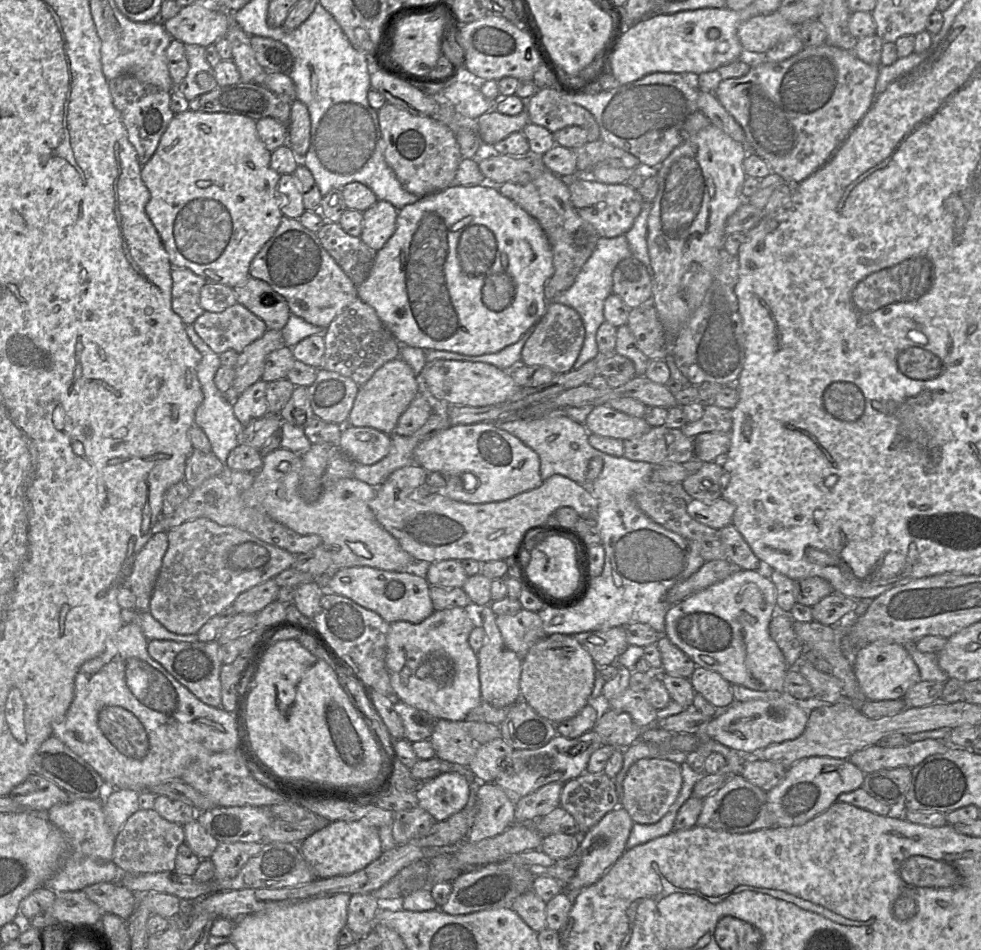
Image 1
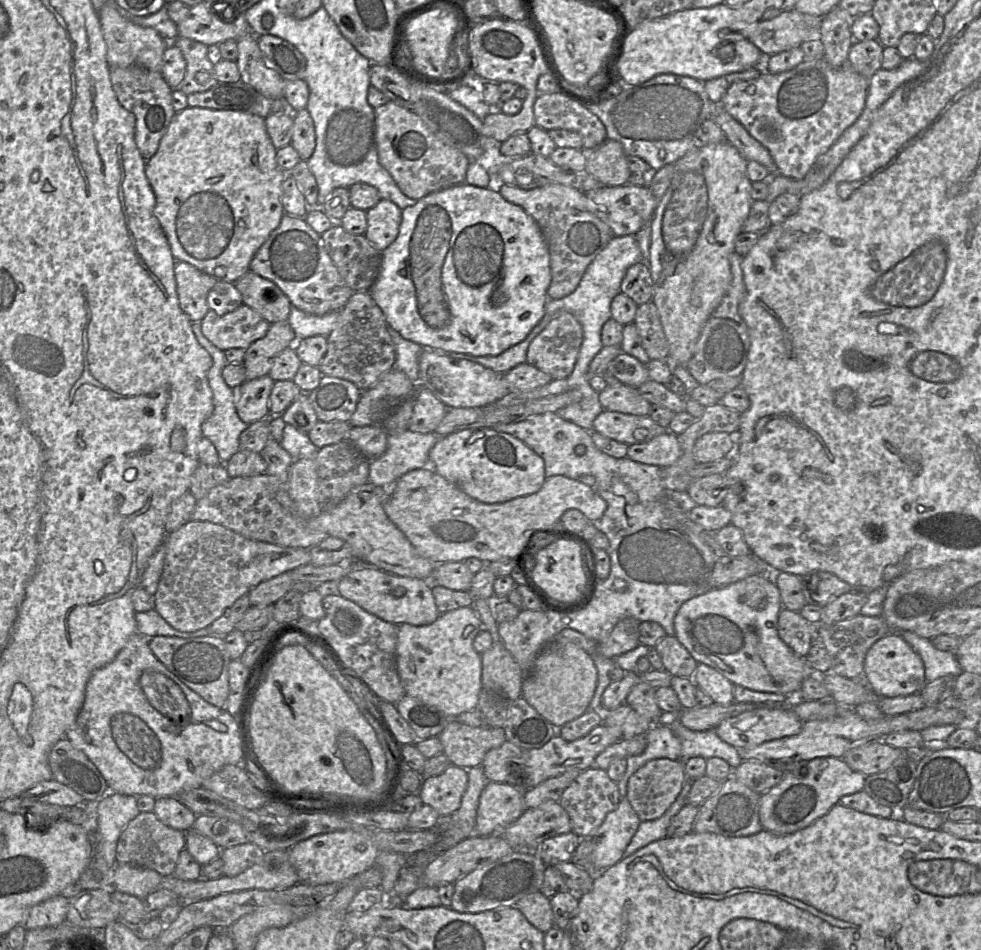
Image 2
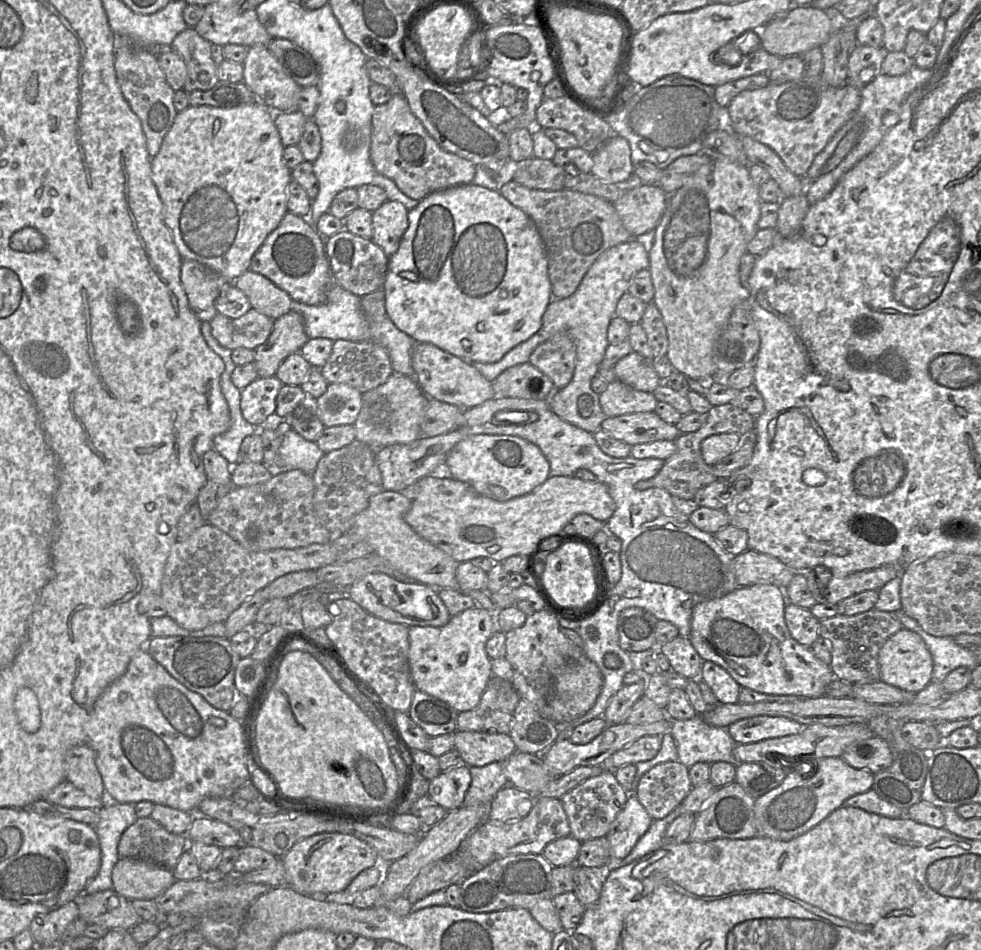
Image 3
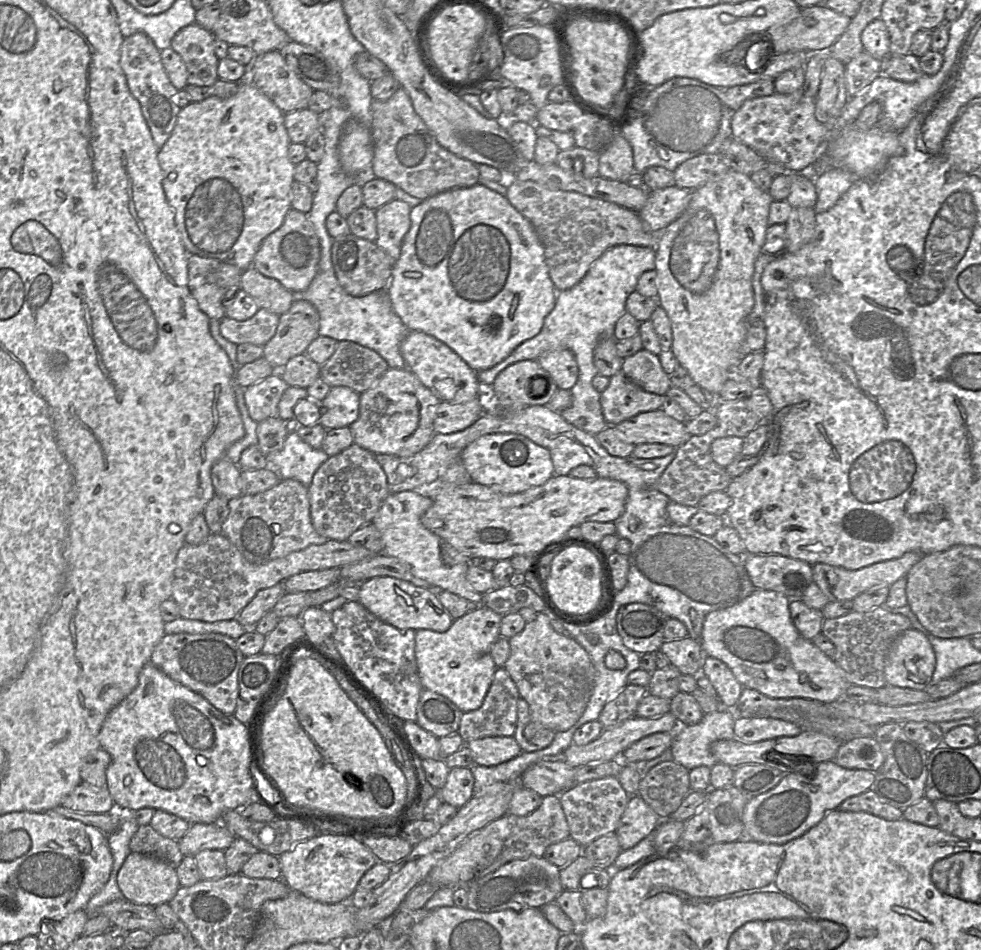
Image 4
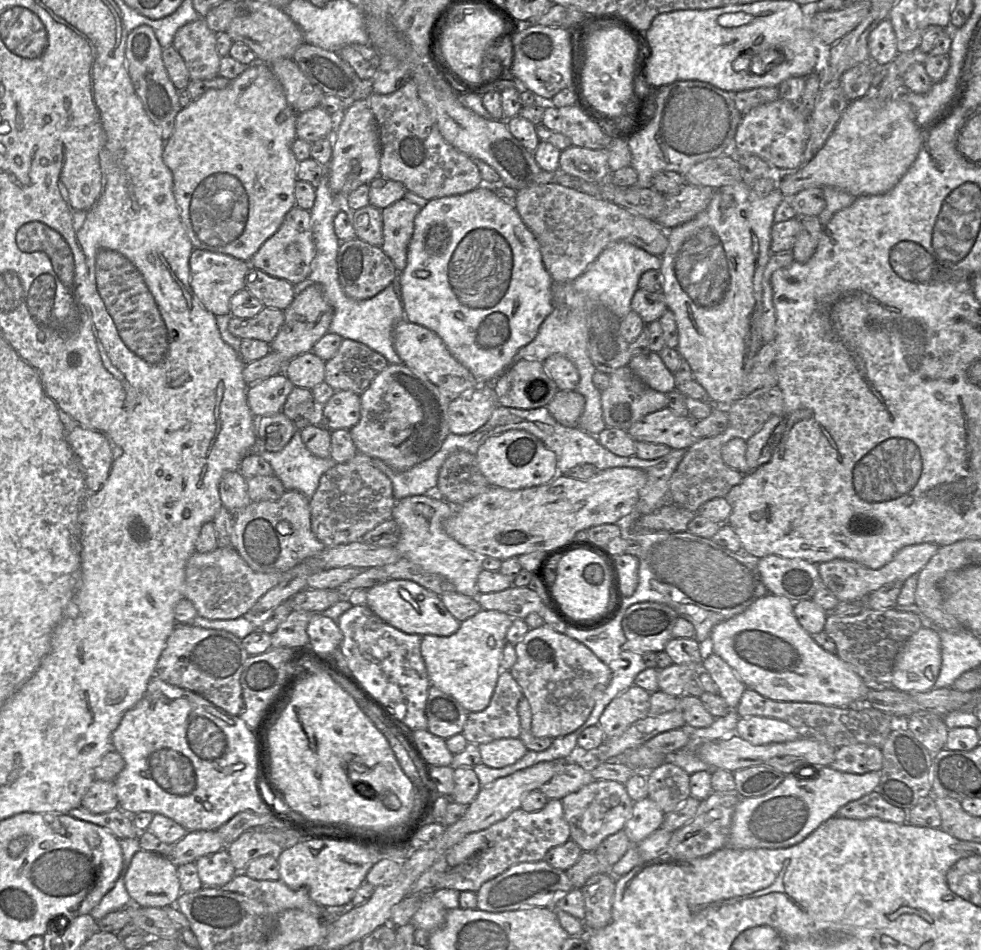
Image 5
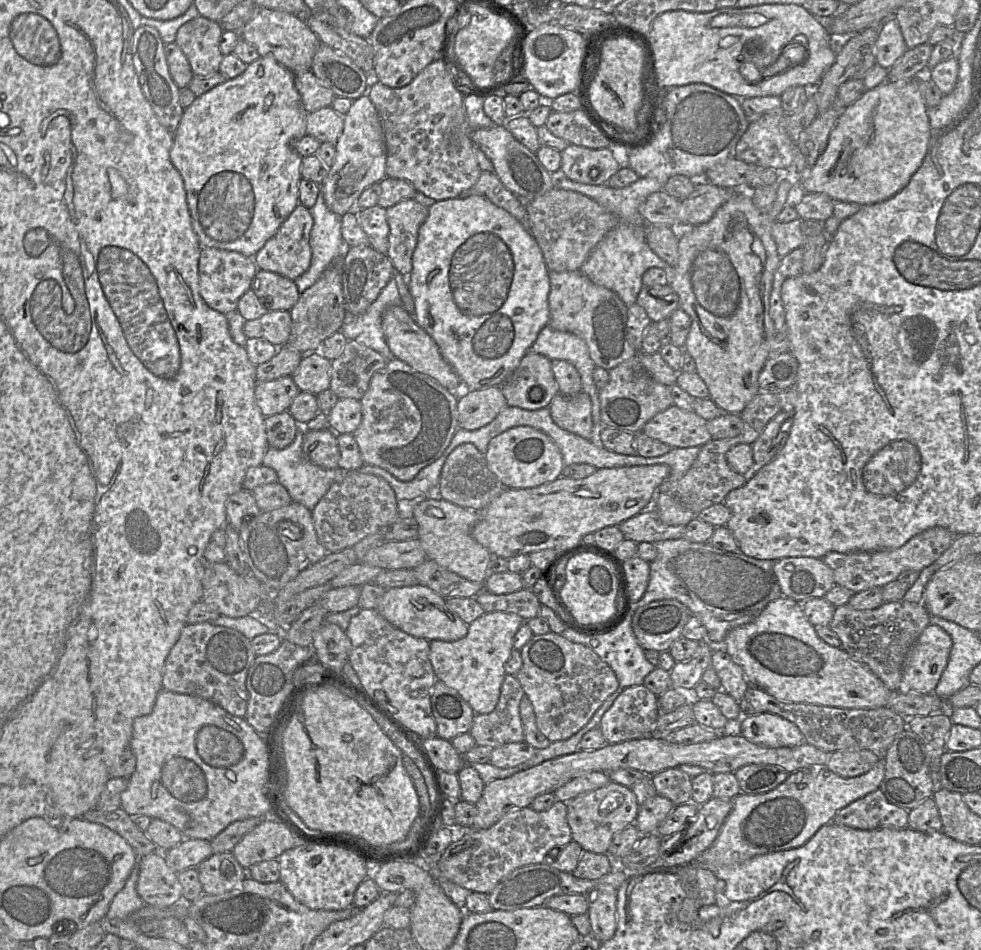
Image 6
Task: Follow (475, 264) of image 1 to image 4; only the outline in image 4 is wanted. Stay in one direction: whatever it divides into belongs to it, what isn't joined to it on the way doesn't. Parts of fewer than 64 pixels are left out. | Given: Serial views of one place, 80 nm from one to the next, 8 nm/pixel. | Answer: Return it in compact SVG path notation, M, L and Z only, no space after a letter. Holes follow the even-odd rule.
M481 184L452 189L423 200L418 206L413 207L410 212L410 220L411 227L403 239L400 257L394 263L392 277L387 286L393 309L408 330L423 332L443 342L476 372L497 365L520 344L541 331L546 316L555 306L559 291L556 290L550 278L544 248L537 232L505 196Z

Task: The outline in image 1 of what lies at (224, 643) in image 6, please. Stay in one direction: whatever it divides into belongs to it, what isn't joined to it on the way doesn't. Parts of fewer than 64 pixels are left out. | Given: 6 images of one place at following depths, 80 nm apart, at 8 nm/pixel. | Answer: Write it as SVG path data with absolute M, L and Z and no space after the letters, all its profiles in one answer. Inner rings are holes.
M149 640L149 655L160 663L180 684L185 686L203 703L212 707L222 707L220 671L222 662L218 656L219 643L177 642L173 640Z

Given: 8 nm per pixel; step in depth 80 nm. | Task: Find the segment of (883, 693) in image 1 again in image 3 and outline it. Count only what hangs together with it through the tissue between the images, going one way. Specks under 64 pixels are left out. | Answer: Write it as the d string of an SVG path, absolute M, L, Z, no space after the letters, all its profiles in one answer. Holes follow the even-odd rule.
M902 628L887 639L879 651L880 680L906 692L916 694L930 682L933 660L923 639L915 632Z

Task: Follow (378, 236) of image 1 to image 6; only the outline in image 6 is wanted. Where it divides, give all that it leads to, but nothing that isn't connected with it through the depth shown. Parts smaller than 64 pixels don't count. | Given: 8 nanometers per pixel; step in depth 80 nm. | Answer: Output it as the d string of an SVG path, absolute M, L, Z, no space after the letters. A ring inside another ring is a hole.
M405 199L387 208L389 248L387 256L396 272L408 276L412 271L412 256L418 232L429 214L429 208L414 199Z

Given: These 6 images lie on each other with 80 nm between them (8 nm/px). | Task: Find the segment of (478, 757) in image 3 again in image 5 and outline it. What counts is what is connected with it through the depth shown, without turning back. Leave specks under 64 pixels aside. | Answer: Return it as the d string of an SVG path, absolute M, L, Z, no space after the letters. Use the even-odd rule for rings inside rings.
M504 738L478 745L482 763L491 768L514 764L528 752L519 738Z

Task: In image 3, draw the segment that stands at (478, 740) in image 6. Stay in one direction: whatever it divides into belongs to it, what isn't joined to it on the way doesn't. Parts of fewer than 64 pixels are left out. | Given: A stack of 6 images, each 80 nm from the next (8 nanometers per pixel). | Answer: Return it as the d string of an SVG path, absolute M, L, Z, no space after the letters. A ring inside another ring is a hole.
M491 676L479 704L457 716L457 730L509 734L520 696L511 681Z

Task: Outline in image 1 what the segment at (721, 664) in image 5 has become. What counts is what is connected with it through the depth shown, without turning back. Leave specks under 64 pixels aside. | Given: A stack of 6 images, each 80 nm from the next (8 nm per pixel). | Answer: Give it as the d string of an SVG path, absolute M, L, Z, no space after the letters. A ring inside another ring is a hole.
M697 666L690 681L695 693L700 693L719 710L724 710L735 702L732 684L716 671Z

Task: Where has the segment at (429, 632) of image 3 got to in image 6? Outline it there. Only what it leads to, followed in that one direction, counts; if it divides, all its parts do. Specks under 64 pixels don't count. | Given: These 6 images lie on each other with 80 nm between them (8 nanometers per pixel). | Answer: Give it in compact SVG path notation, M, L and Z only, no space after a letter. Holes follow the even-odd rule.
M485 612L468 624L467 635L456 641L430 641L429 659L436 679L455 689L476 714L492 712L506 675L505 663L513 650L514 636L526 621L517 614Z

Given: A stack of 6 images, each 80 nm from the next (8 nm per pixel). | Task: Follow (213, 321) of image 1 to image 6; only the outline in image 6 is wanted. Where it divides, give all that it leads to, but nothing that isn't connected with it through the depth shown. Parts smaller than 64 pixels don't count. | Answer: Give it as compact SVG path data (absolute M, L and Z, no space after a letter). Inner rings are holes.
M267 311L261 317L247 320L243 331L247 338L264 338L276 347L285 345L289 339L292 320L289 311Z

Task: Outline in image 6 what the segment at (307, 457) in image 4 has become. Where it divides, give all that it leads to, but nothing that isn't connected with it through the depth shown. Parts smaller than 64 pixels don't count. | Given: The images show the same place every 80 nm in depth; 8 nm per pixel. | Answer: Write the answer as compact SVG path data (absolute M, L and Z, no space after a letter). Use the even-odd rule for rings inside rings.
M298 426L293 442L283 449L269 448L262 464L275 470L278 481L287 489L292 501L298 502L312 511L332 484L342 481L349 470L343 468L325 469L313 464L302 451L303 436L307 430Z

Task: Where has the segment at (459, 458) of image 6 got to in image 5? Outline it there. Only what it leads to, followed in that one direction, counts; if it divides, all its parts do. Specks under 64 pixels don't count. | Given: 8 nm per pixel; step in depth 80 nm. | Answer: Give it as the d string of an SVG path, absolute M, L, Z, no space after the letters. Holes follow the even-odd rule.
M467 451L451 454L440 468L437 487L443 499L453 506L461 506L489 486L478 467L476 456Z

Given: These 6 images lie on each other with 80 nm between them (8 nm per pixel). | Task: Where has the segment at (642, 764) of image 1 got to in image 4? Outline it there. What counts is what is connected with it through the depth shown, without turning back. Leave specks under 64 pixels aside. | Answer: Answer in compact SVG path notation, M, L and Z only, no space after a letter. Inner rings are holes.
M669 760L657 764L641 778L637 795L659 818L667 819L689 792L689 770Z

